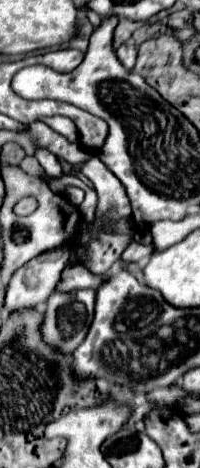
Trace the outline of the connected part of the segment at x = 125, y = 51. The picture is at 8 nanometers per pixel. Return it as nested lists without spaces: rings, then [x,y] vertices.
[[[131,41],[123,43],[123,45],[117,49],[117,57],[119,57],[121,65],[123,65],[127,71],[131,71],[131,69],[135,67],[135,59],[137,59],[137,49],[135,49],[135,45],[133,45]]]

